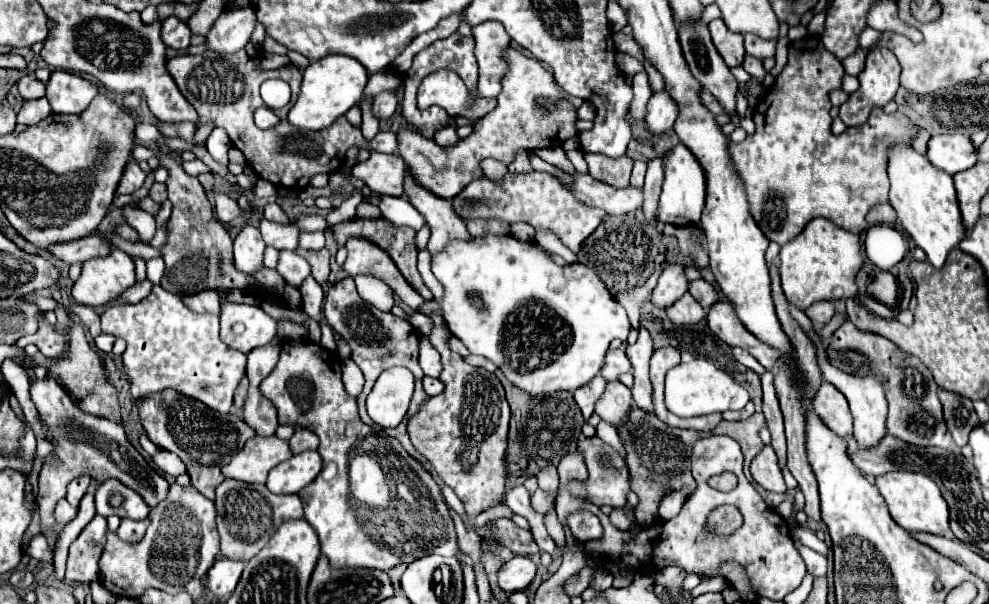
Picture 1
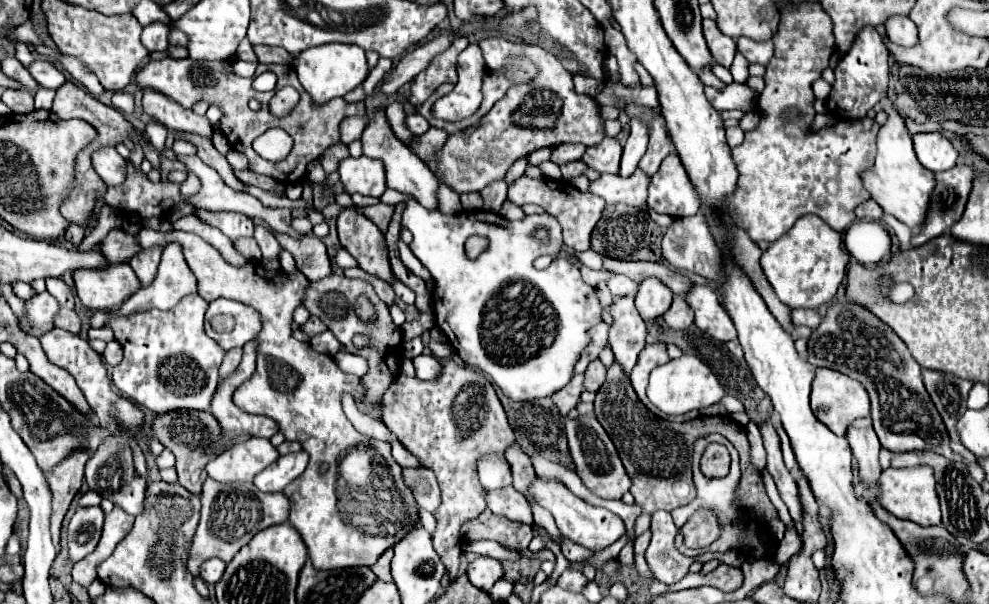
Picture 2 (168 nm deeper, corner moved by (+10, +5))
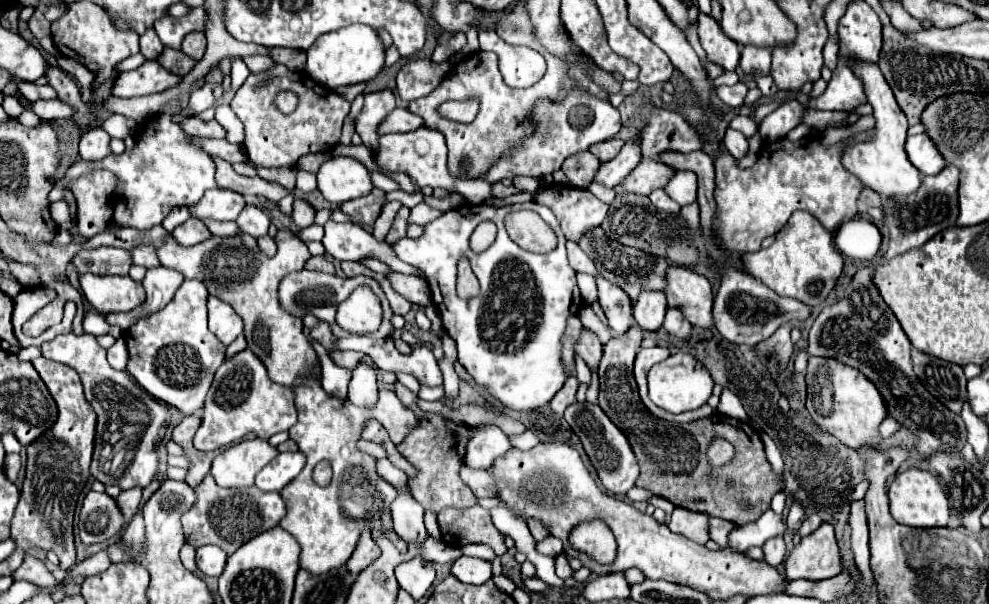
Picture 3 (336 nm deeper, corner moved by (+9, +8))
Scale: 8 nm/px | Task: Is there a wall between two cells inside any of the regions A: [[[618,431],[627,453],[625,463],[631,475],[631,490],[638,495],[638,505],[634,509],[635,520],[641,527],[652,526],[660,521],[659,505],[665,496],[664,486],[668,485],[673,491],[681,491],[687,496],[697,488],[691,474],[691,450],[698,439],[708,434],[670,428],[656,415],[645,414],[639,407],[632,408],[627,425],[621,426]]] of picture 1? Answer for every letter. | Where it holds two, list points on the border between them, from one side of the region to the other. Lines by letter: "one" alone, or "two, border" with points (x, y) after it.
A: one

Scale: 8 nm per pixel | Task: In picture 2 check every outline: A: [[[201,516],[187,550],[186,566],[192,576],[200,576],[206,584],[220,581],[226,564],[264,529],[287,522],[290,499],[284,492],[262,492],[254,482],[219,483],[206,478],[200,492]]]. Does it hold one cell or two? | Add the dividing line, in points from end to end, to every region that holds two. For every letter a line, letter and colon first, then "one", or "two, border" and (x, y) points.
A: two, border (226, 563), (217, 556), (208, 557), (199, 566), (199, 574)

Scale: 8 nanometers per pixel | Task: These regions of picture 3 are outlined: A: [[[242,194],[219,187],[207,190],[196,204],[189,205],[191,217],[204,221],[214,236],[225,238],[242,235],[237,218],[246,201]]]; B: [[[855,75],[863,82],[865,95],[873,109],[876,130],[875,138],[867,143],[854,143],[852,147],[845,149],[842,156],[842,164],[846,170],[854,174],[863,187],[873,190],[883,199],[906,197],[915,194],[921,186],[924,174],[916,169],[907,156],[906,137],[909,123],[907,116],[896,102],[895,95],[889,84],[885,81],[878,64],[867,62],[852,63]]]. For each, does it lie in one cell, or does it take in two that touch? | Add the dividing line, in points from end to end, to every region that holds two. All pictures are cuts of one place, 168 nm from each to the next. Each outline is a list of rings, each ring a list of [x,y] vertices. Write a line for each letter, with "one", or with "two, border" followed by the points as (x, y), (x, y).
A: two, border (204, 221), (207, 218), (219, 221), (235, 221)
B: one

